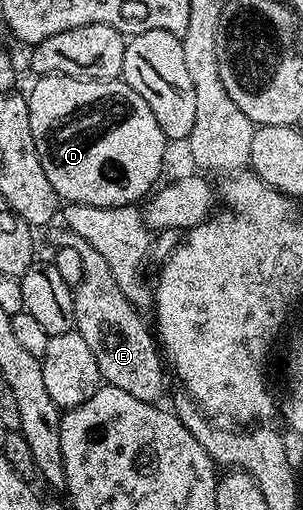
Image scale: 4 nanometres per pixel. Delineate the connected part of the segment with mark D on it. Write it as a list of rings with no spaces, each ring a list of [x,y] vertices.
[[[41,75],[35,81],[37,83],[33,85],[32,92],[27,92],[26,95],[30,109],[30,129],[34,133],[34,145],[38,145],[42,169],[46,169],[46,178],[49,179],[50,185],[54,185],[54,193],[58,193],[65,204],[130,207],[139,204],[161,182],[160,170],[164,167],[164,154],[170,147],[170,141],[162,133],[162,125],[158,125],[158,117],[154,117],[150,105],[146,105],[146,101],[142,101],[142,97],[138,97],[138,93],[134,93],[128,83],[120,79],[75,79],[65,75]]]

